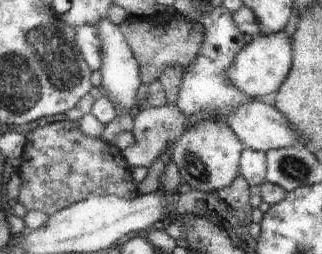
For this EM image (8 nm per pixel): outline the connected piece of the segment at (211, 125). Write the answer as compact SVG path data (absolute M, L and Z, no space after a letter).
M207 119L189 126L179 141L171 148L168 157L178 167L182 182L205 195L229 187L239 174L239 154L243 142L231 128L219 119Z

